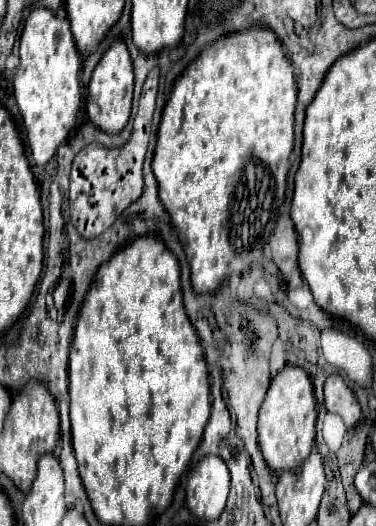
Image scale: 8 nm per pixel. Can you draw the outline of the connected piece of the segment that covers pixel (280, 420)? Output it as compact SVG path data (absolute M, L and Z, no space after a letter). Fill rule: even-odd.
M285 364L271 380L259 412L259 446L271 470L293 470L309 456L315 442L315 418L317 412L311 378L303 368Z

